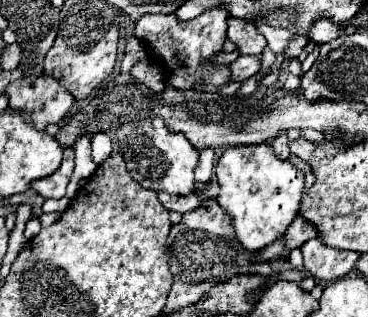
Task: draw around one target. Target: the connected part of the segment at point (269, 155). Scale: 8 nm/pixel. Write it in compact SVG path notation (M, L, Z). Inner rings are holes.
M271 144L227 148L215 166L215 174L221 186L217 202L231 216L235 236L249 252L279 240L301 210L305 176L291 162L279 160Z

